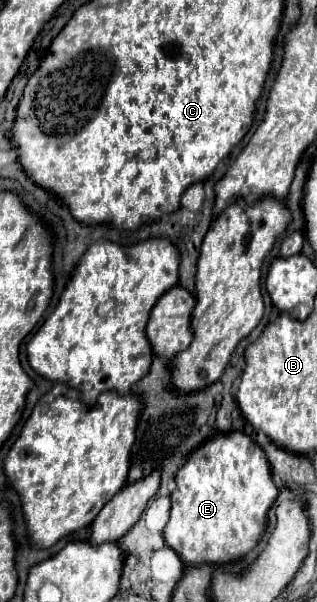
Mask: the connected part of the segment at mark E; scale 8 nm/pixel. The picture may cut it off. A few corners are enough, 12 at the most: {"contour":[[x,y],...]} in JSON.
{"contour":[[248,435],[176,473],[164,539],[186,567],[258,545],[278,499]]}

